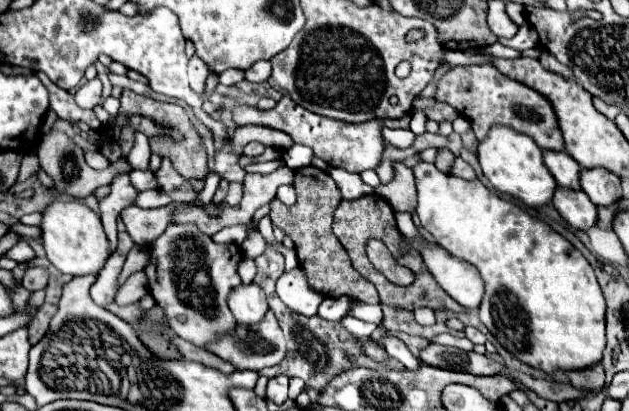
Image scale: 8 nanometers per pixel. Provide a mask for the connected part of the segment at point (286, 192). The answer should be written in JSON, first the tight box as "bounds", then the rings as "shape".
{"bounds":[276,185,296,205],"shape":[[[282,185],[278,187],[278,195],[276,195],[284,205],[292,205],[296,201],[296,193],[294,193],[294,187],[292,185]]]}

